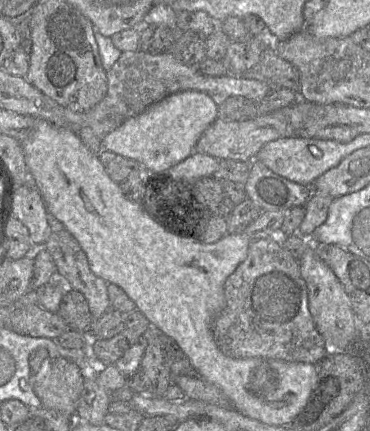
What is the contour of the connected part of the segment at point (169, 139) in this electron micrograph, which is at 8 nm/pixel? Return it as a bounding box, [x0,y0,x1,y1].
[100,90,218,173]

